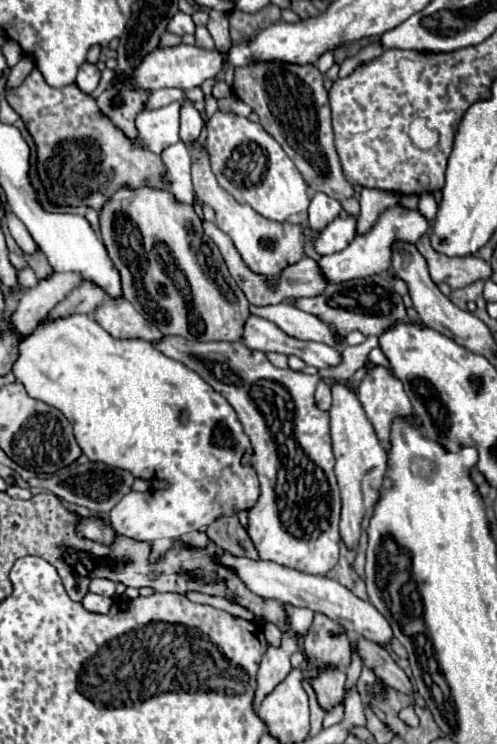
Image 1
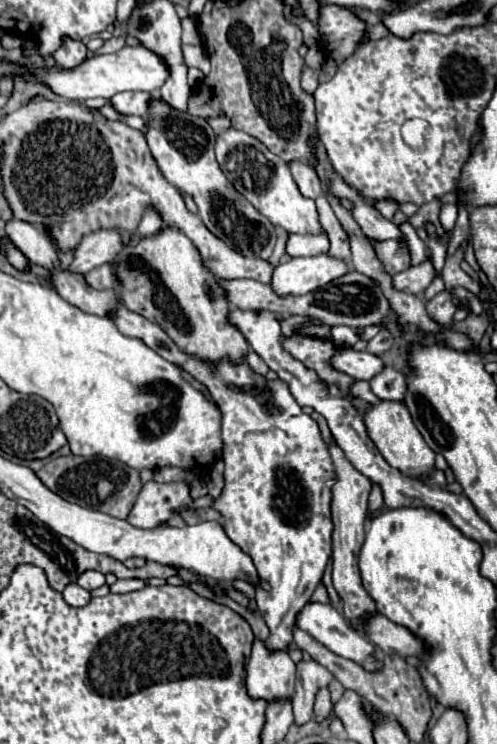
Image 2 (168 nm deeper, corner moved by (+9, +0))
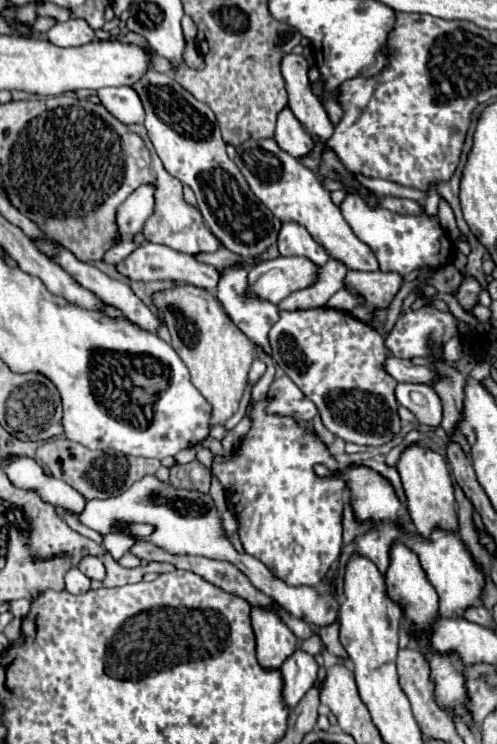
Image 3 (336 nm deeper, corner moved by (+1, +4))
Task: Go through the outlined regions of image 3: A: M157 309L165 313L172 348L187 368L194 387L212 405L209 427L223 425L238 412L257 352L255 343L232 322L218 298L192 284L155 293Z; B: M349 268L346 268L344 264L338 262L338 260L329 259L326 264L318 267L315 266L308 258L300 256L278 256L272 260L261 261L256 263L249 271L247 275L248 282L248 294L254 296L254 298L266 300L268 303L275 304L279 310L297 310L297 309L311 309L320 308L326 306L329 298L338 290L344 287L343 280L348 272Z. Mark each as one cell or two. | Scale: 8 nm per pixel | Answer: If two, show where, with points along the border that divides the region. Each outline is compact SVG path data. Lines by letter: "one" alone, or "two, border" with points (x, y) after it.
A: one
B: two, border (318, 267), (315, 270), (315, 277), (311, 283), (292, 291), (277, 307)

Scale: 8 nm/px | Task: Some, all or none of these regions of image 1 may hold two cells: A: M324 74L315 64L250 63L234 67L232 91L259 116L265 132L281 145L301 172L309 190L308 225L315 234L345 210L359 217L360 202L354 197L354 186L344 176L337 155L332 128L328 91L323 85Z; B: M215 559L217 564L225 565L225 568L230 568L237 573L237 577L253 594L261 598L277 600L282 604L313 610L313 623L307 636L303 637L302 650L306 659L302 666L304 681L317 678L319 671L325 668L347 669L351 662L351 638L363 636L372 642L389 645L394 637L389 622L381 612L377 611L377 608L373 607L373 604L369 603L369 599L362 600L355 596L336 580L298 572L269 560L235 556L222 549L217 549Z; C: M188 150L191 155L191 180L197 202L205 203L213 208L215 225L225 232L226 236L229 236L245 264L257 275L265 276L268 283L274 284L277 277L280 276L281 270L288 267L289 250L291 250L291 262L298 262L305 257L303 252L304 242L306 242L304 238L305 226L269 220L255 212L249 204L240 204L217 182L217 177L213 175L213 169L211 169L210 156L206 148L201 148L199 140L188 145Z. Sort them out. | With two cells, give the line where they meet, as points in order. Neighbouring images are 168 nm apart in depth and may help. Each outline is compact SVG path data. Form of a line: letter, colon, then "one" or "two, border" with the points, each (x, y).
A: two, border (311, 192), (318, 190), (326, 193), (334, 198), (342, 209)
B: two, border (314, 613), (317, 611), (324, 613), (336, 621), (350, 638)
C: one

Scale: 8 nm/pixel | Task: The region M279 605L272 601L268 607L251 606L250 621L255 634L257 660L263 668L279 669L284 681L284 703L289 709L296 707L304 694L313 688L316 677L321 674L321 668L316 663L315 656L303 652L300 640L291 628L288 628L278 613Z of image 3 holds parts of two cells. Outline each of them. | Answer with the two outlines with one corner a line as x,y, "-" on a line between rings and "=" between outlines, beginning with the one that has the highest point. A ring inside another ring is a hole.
272,601
268,607
251,606
250,621
255,634
257,660
263,668
280,669
281,664
296,651
300,640
291,628
288,628
278,613
279,605
=
299,644
296,651
288,656
280,666
279,670
284,681
284,703
289,709
296,707
304,694
313,688
316,677
321,674
321,668
314,658
315,656
303,652

